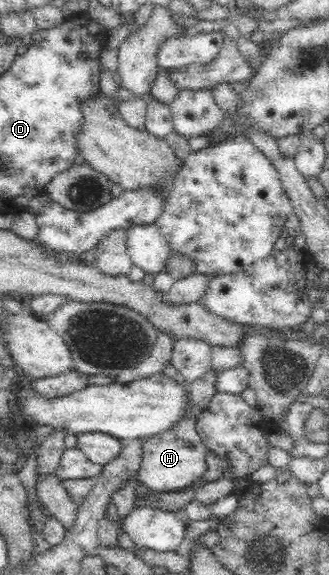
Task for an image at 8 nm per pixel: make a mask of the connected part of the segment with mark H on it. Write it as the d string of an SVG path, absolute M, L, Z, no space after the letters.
M187 411L171 430L144 440L142 462L137 473L139 481L149 491L155 493L176 492L190 488L206 474L207 452L208 449L196 432L195 419L191 411Z

